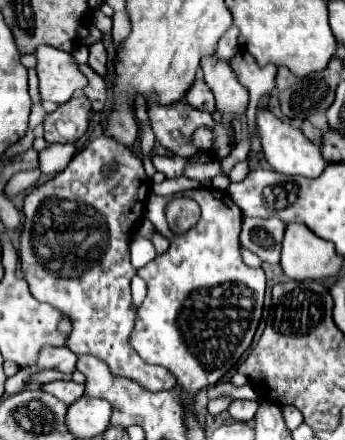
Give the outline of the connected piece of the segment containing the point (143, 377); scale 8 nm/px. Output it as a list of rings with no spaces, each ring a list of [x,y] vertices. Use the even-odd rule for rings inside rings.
[[[98,136],[84,150],[76,152],[68,168],[42,186],[34,188],[24,200],[24,226],[20,232],[20,262],[22,272],[36,300],[48,302],[66,314],[74,326],[68,348],[76,354],[92,354],[104,360],[112,372],[144,384],[148,390],[170,390],[176,386],[176,378],[170,370],[152,366],[140,360],[138,352],[130,346],[130,334],[136,322],[136,308],[132,306],[130,280],[136,274],[128,258],[128,246],[136,224],[144,216],[144,200],[150,192],[150,180],[144,172],[142,160],[126,146],[116,146],[112,138]],[[106,166],[112,166],[108,174],[102,174]]]

